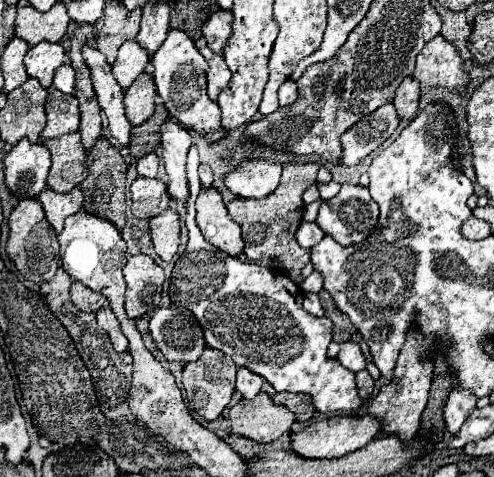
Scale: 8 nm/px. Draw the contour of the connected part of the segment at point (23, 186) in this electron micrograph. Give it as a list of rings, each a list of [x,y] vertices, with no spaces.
[[[21,139],[5,155],[3,163],[5,183],[15,197],[37,197],[45,189],[51,157],[43,143],[31,143],[29,139]]]

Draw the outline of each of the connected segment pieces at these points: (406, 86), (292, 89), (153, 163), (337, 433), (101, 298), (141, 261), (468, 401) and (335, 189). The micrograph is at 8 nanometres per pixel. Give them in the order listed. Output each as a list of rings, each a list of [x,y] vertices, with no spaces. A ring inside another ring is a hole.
[[[413,77],[403,79],[403,83],[395,91],[393,105],[397,109],[401,123],[413,121],[417,111],[419,111],[419,81]]]
[[[287,79],[281,87],[279,87],[279,105],[289,105],[289,101],[293,101],[295,97],[289,97],[289,95],[297,95],[297,85],[295,81]]]
[[[149,153],[137,161],[139,177],[157,177],[157,169],[159,169],[159,157],[155,153]]]
[[[335,415],[317,423],[311,423],[293,437],[293,451],[307,459],[333,459],[349,451],[357,451],[373,441],[383,429],[383,421],[373,415]]]
[[[75,281],[71,285],[71,301],[73,301],[73,305],[77,309],[81,309],[81,311],[93,311],[93,313],[107,305],[107,297],[105,295],[99,295],[97,291],[91,291],[89,287],[85,287],[79,281]]]
[[[143,253],[129,257],[123,267],[123,275],[127,281],[125,293],[125,311],[129,319],[139,319],[145,313],[151,313],[159,307],[161,287],[165,281],[163,269]]]
[[[453,387],[451,393],[447,395],[443,413],[445,413],[445,431],[449,431],[451,435],[457,435],[461,425],[465,423],[467,415],[471,415],[471,411],[475,409],[475,395],[471,395],[471,391],[463,389],[463,387]]]
[[[329,181],[329,183],[319,183],[319,193],[323,201],[329,201],[331,197],[335,197],[339,193],[339,183],[337,181]]]

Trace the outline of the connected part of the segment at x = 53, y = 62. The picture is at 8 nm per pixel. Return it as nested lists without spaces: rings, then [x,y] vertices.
[[[41,41],[33,45],[25,55],[25,67],[31,77],[37,77],[39,83],[47,89],[53,83],[53,73],[65,63],[65,49],[61,43]]]

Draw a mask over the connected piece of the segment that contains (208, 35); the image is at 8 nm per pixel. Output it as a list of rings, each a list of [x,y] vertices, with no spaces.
[[[217,11],[203,25],[203,37],[207,39],[209,49],[213,49],[219,55],[223,55],[223,47],[231,37],[231,19],[233,19],[231,11]]]

